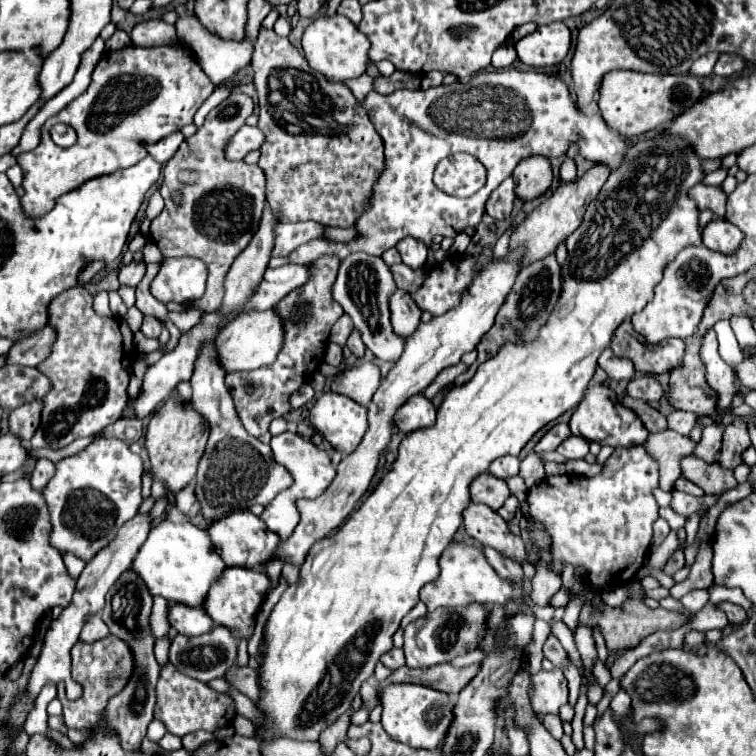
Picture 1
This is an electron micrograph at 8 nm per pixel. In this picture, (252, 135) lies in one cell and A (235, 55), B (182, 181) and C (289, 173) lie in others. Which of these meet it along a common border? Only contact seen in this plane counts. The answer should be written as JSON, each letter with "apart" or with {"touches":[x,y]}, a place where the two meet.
{"A":"apart","B":{"touches":[229,141]},"C":{"touches":[263,134]}}

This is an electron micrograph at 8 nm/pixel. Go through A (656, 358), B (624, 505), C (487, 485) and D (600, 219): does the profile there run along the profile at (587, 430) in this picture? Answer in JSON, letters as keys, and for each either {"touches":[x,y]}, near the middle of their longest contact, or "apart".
{"A":"apart","B":{"touches":[629,446]},"C":"apart","D":{"touches":[582,398]}}

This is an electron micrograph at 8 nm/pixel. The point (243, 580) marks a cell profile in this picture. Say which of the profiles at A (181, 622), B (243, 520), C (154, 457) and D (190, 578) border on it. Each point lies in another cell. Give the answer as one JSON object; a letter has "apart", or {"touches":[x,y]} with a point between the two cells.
{"A":{"touches":[207,615]},"B":{"touches":[242,566]},"C":"apart","D":{"touches":[210,586]}}

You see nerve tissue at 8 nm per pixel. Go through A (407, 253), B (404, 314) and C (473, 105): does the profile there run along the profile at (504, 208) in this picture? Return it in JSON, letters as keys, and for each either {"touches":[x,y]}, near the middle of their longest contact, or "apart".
{"A":"apart","B":"apart","C":{"touches":[493,190]}}

